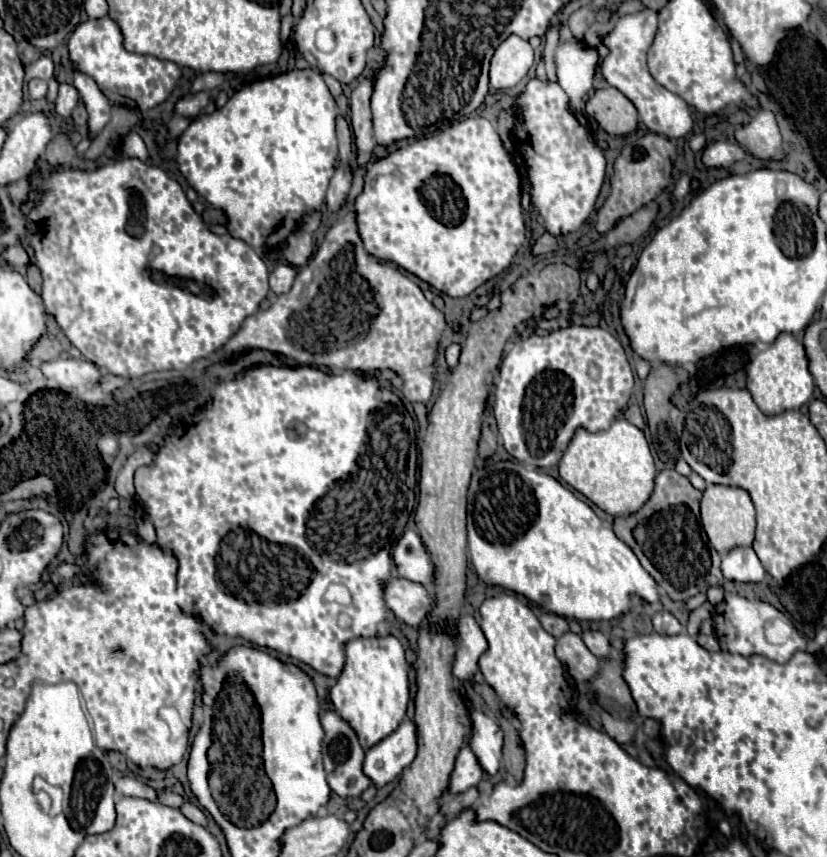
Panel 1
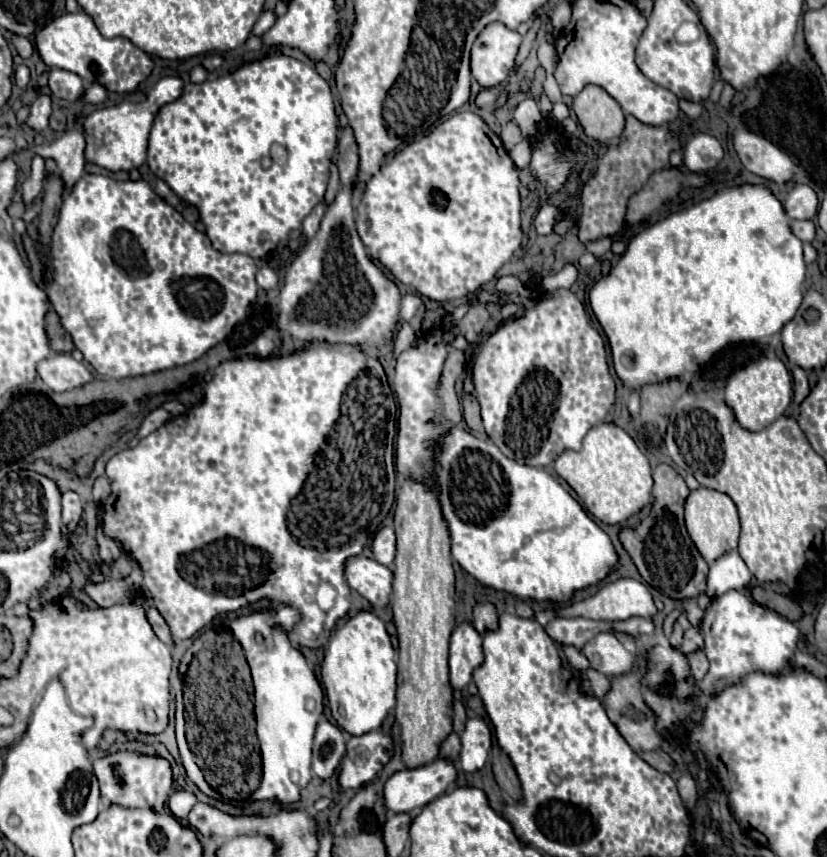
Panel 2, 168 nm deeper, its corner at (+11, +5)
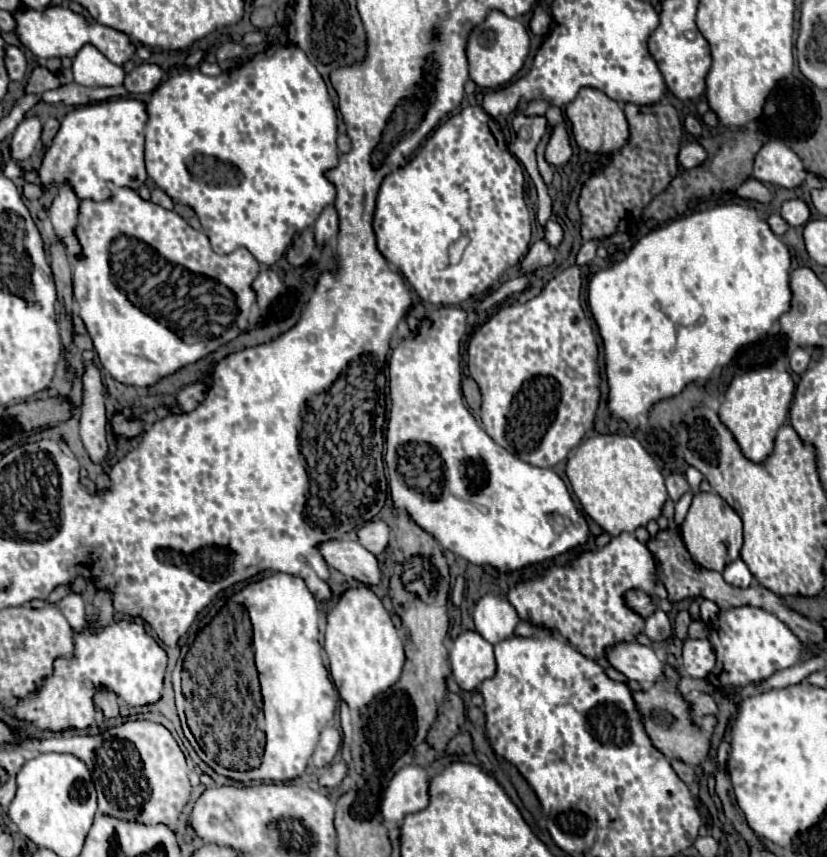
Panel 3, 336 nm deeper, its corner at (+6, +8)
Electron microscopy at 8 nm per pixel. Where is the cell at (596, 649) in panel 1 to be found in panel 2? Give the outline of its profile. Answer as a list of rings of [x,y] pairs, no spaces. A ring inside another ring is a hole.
[[[613,633],[595,635],[595,639],[585,643],[583,653],[591,663],[591,669],[609,677],[617,677],[621,673],[631,671],[635,663],[633,655],[623,649],[623,645]]]

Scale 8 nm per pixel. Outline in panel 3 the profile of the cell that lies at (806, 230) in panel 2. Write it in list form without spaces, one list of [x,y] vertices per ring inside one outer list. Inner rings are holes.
[[[770,214],[770,216],[768,216],[768,226],[770,226],[770,230],[774,230],[774,234],[778,234],[778,236],[784,236],[784,232],[788,230],[788,224],[780,218],[780,214]]]

